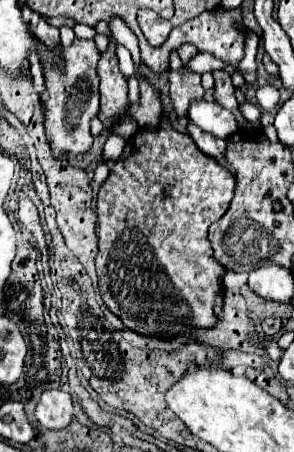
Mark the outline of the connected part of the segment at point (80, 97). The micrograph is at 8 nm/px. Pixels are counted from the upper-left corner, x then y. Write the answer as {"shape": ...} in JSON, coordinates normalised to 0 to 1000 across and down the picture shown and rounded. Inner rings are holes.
{"shape":[[[255,86],[241,104],[214,108],[221,126],[221,166],[207,170],[187,162],[187,148],[153,144],[153,192],[167,201],[167,223],[146,228],[153,246],[153,285],[173,308],[180,338],[201,334],[201,343],[235,338],[289,338],[316,321],[316,303],[303,290],[303,268],[337,250],[337,166],[323,157],[323,144],[344,131],[344,117],[323,100],[323,91],[296,86]]]}

